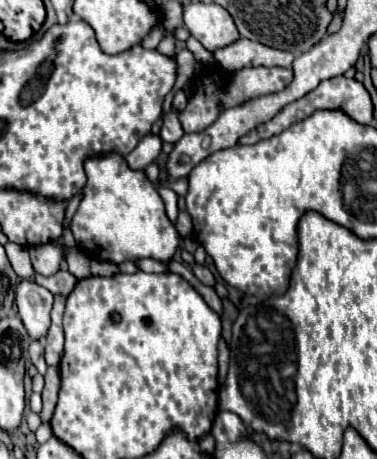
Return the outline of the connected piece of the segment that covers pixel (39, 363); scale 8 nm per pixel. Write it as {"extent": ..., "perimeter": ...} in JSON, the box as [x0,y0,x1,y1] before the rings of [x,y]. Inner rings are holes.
{"extent":[29,340,47,374],"perimeter":[[[41,340],[31,342],[31,346],[29,346],[29,358],[31,358],[31,362],[37,366],[39,374],[45,374],[47,364],[45,364],[45,358],[43,358],[43,342],[41,342]]]}

